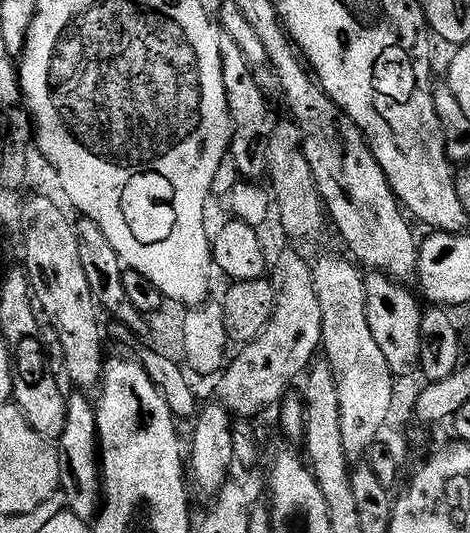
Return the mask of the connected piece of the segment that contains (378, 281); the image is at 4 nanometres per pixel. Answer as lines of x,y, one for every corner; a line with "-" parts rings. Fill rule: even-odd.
370,272
365,277
365,306
371,335
375,335
375,343
379,343
379,351
383,351
391,371
395,375
401,375
411,372
412,369
416,370
421,360
423,305
420,305
398,282
383,273

